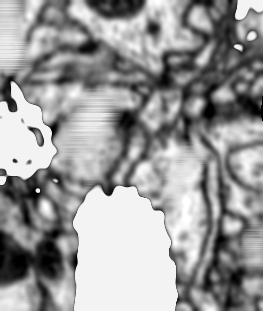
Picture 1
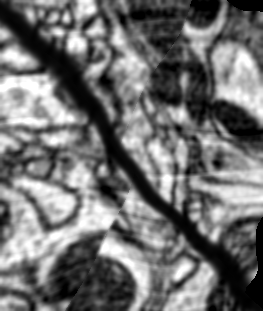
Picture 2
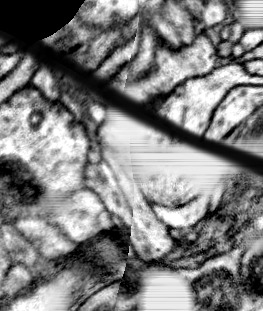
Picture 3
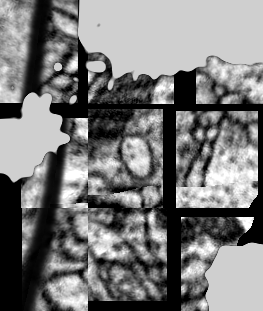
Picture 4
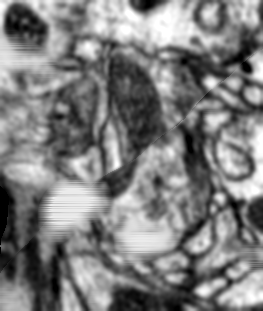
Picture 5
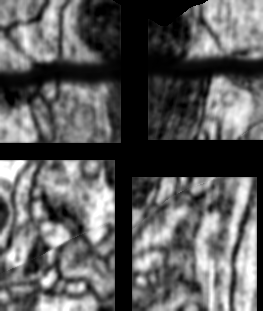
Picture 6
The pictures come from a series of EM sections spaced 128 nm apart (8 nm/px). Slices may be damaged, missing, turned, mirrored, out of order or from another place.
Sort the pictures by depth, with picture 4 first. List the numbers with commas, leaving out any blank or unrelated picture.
4, 6, 5, 2, 1, 3

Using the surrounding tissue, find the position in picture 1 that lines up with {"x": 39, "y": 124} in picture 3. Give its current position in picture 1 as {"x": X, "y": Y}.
{"x": 155, "y": 37}

